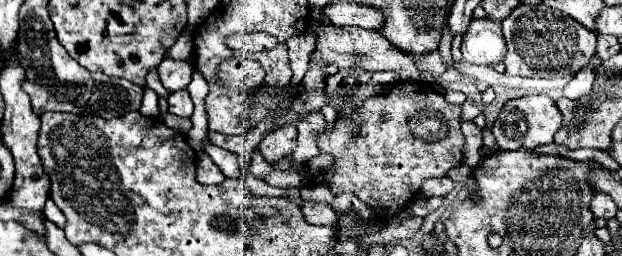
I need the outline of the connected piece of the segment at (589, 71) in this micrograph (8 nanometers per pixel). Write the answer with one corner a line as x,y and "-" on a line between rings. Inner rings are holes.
593,57
591,63
589,63
587,67
583,67
583,69
569,81
569,85
563,89
563,97
567,97
567,99
581,99
583,95
587,95
587,93
591,91
591,87
593,87
593,77
595,77
593,67
595,67
595,65
601,65
601,61
599,61
597,57

